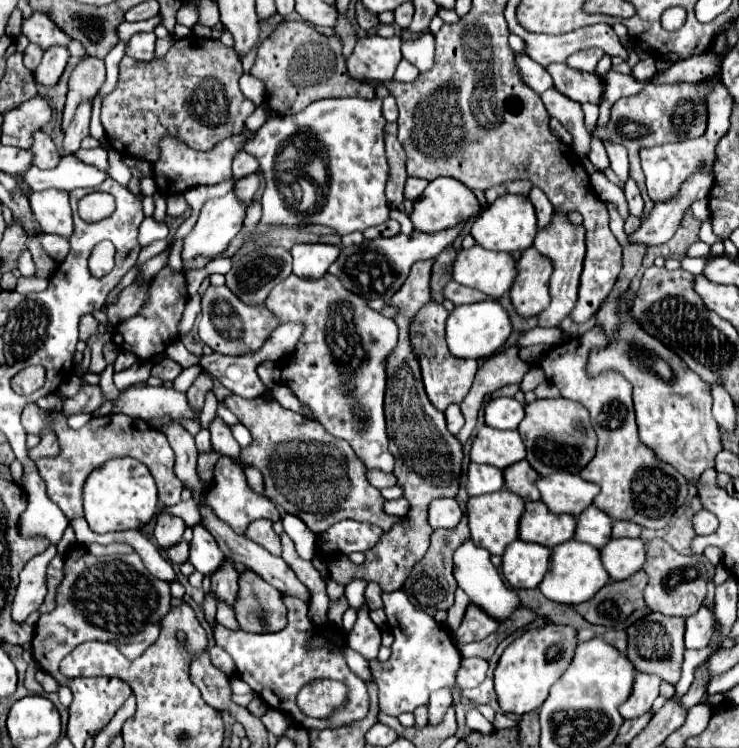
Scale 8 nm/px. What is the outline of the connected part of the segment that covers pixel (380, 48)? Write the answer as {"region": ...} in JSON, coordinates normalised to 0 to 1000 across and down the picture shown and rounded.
{"region":[[[495,47],[484,52],[474,79],[471,79],[471,98],[474,103],[490,106],[517,106],[530,108],[533,95],[544,79],[541,71],[544,52],[533,49],[514,49],[514,47]]]}

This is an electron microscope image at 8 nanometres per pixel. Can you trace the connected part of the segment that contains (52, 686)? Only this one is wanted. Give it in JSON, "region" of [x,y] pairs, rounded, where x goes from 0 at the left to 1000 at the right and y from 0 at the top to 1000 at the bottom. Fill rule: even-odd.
{"region":[[[51,897],[51,900],[49,900],[49,908],[51,908],[51,913],[60,918],[62,926],[78,924],[78,910],[76,910],[68,900],[62,900],[62,897]]]}

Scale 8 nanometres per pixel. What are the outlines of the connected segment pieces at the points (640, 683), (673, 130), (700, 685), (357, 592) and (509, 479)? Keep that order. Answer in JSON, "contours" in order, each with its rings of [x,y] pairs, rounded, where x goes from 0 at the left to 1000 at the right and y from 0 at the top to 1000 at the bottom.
{"contours":[[[[861,900],[855,929],[839,945],[839,956],[844,961],[861,961],[861,959],[871,956],[874,951],[880,951],[885,934],[890,932],[890,918],[893,918],[893,908],[888,902]]],[[[974,103],[966,106],[966,108],[945,111],[945,114],[934,114],[934,111],[920,111],[920,114],[877,114],[863,127],[842,130],[839,135],[834,135],[834,140],[828,140],[828,159],[825,159],[823,170],[820,172],[804,172],[804,180],[812,183],[815,189],[825,186],[825,189],[842,191],[850,199],[853,234],[863,242],[863,250],[866,250],[867,261],[871,263],[871,285],[874,287],[882,282],[885,271],[877,263],[873,235],[870,227],[866,226],[866,210],[863,210],[866,199],[888,197],[888,194],[896,194],[896,191],[915,191],[915,189],[926,189],[926,186],[936,186],[936,183],[953,180],[953,172],[955,172],[955,124],[958,124],[958,114],[963,114],[969,108],[974,108]]],[[[947,886],[947,889],[942,892],[942,897],[939,897],[939,913],[934,916],[931,926],[928,926],[926,934],[923,934],[923,940],[926,940],[928,945],[939,945],[942,940],[947,940],[947,937],[953,934],[953,929],[955,929],[955,913],[953,913],[953,908],[958,908],[958,905],[955,905],[955,900],[953,900],[953,886]]],[[[479,774],[479,779],[474,779],[468,785],[468,801],[471,801],[471,811],[479,817],[487,817],[495,809],[495,798],[493,798],[493,787],[495,779],[487,774]]],[[[701,616],[698,622],[682,627],[682,640],[685,640],[685,654],[696,656],[712,670],[728,670],[731,656],[725,654],[725,643],[731,635],[714,622],[714,616]]]]}

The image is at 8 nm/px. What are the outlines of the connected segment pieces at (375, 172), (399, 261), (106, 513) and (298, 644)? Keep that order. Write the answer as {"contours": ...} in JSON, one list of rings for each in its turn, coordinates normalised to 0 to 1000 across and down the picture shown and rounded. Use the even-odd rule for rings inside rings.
{"contours":[[[[433,132],[401,154],[365,156],[344,178],[344,186],[336,189],[330,197],[330,202],[341,205],[352,215],[352,226],[355,226],[355,234],[360,239],[360,253],[355,261],[355,293],[344,309],[344,317],[352,317],[371,303],[395,303],[398,306],[398,303],[417,303],[417,301],[438,301],[438,303],[452,306],[457,314],[471,314],[476,309],[493,309],[498,303],[506,303],[506,301],[525,295],[528,293],[528,277],[525,277],[520,253],[522,253],[528,223],[525,223],[525,213],[522,213],[522,199],[520,199],[520,178],[517,178],[520,167],[522,167],[522,159],[517,156],[517,135],[514,132],[503,132],[503,135],[498,135],[498,132]]],[[[625,301],[595,311],[568,311],[568,309],[560,309],[560,314],[539,311],[530,320],[503,320],[503,322],[493,322],[484,330],[465,330],[460,344],[447,354],[444,365],[457,370],[463,381],[474,392],[482,392],[484,397],[528,400],[549,376],[558,352],[590,344],[601,330],[614,325],[614,320],[622,314],[622,306]]],[[[162,611],[127,627],[114,648],[114,689],[127,713],[192,707],[214,683],[211,646],[200,624],[179,611]]],[[[384,795],[384,809],[390,811],[390,836],[376,846],[341,849],[333,844],[311,844],[300,836],[290,838],[290,854],[319,884],[325,908],[333,910],[360,940],[365,937],[360,926],[368,926],[373,934],[373,940],[368,945],[387,953],[392,961],[398,961],[398,967],[403,972],[411,972],[411,975],[441,975],[444,969],[457,975],[457,972],[465,972],[465,969],[493,961],[498,956],[498,943],[501,943],[498,924],[495,924],[495,913],[487,905],[482,905],[476,900],[476,894],[468,889],[468,881],[465,881],[468,854],[465,854],[463,844],[457,844],[455,838],[447,838],[447,836],[438,836],[438,838],[425,836],[414,822],[414,814],[417,814],[414,803],[409,803],[403,798]],[[428,849],[441,854],[441,862],[433,868],[422,868],[417,862],[419,854]],[[428,908],[457,908],[474,918],[471,943],[465,948],[460,948],[449,961],[419,961],[401,943],[403,924]]]]}

